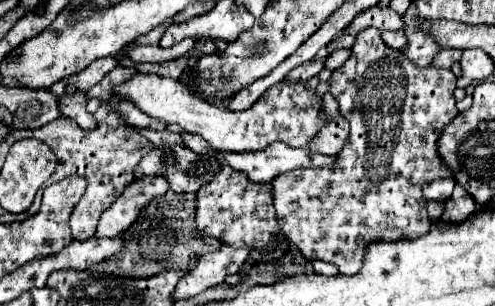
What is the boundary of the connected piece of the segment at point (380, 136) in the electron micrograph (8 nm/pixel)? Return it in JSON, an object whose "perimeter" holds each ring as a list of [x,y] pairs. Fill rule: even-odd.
{"perimeter":[[[366,28],[358,34],[356,44],[352,46],[352,58],[348,58],[348,62],[330,76],[330,94],[338,100],[342,116],[350,122],[348,144],[336,156],[340,162],[336,162],[332,170],[292,170],[272,182],[278,224],[306,260],[332,262],[340,272],[356,274],[362,266],[366,242],[396,242],[402,238],[418,238],[428,232],[430,218],[422,188],[436,178],[452,176],[448,166],[436,158],[436,138],[458,114],[454,88],[456,76],[452,70],[438,70],[432,66],[428,70],[416,70],[416,66],[408,64],[400,50],[392,50],[382,42],[380,30]]]}

